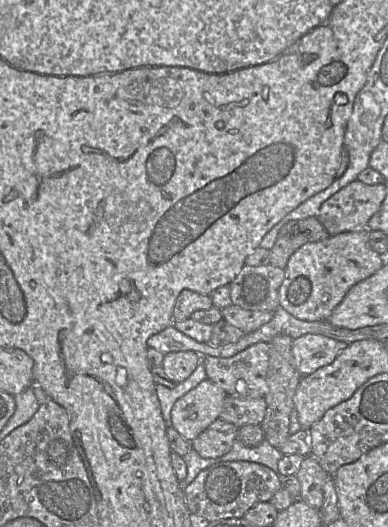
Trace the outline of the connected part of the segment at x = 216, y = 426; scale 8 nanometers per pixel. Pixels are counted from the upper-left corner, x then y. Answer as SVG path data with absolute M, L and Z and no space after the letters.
M218 418L190 443L202 458L222 457L231 450L238 431L234 424Z

